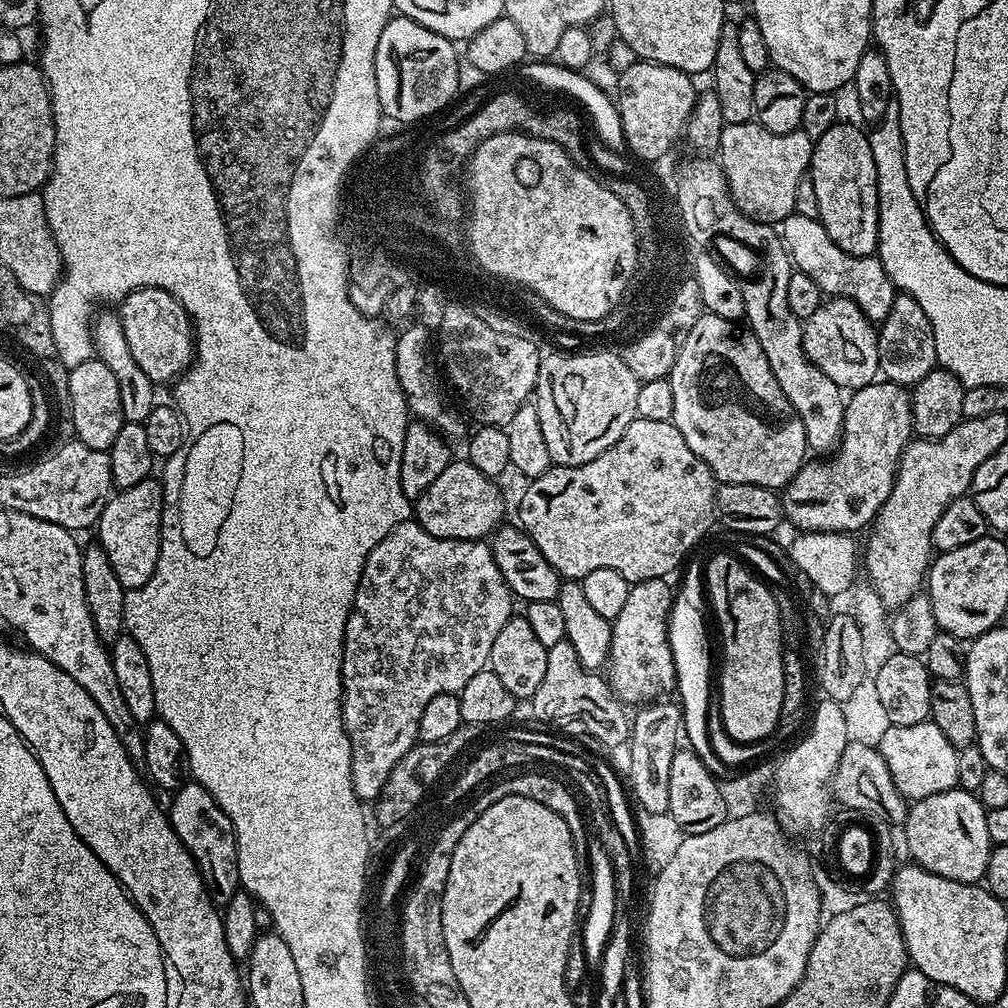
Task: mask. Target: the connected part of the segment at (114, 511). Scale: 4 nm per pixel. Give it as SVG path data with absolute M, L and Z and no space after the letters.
M149 478L124 491L117 491L102 510L98 521L98 543L106 550L114 574L118 574L118 582L122 582L126 590L146 586L158 566L163 509L164 485L159 479Z

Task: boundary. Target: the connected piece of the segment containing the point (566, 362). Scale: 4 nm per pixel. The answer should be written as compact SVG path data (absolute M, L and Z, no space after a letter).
M615 351L613 352L552 352L541 355L540 365L538 366L538 378L536 379L536 390L534 393L534 403L538 410L538 422L542 422L542 435L546 437L546 447L550 450L550 458L553 465L559 466L578 466L582 462L590 462L594 458L598 458L598 454L602 454L602 450L606 450L610 446L614 446L614 442L618 442L618 438L622 438L622 434L626 430L626 426L630 426L630 422L637 419L636 405L638 392L642 381L634 378L634 374L630 374L630 370L626 367L626 362L622 362L622 358Z

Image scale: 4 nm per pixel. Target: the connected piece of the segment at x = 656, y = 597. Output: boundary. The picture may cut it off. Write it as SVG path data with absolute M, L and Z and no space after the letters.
M667 579L647 580L631 585L622 614L612 621L612 641L606 665L606 679L612 695L625 705L643 706L661 699L663 692L673 691L676 683L668 641L668 620L672 612L674 591Z

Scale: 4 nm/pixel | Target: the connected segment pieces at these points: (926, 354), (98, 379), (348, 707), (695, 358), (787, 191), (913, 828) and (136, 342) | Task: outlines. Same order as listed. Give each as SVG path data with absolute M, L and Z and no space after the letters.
M903 294L894 298L890 314L879 321L876 337L880 371L885 381L911 386L926 378L926 374L937 367L934 330L930 326L930 318L926 318L926 310L922 310L922 306L914 302L914 298Z
M98 358L82 362L82 366L67 369L66 375L68 375L68 408L72 411L72 428L76 431L75 439L94 450L108 452L114 438L118 435L118 430L122 429L125 422L122 414L122 394L118 394L118 378L114 378L110 366L106 366L106 362Z
M409 518L390 530L364 563L364 569L358 582L356 597L352 603L352 612L346 622L344 631L344 653L342 654L342 686L344 687L344 705L342 706L342 722L344 732L350 738L350 750L352 751L352 763L355 765L356 787L361 796L375 795L376 789L383 784L384 776L387 775L388 767L392 767L392 761L397 756L404 754L405 748L414 746L418 742L418 722L422 722L422 710L426 710L426 705L430 703L430 698L434 694L460 693L474 678L474 674L485 671L488 668L490 650L494 647L494 638L498 638L502 626L512 619L514 609L512 609L514 597L512 591L508 589L508 584L502 578L502 574L496 565L496 559L492 553L491 543L484 540L447 540L446 538L434 538L434 534L426 534L422 526L416 523L415 519Z
M710 311L697 316L680 341L670 381L673 388L671 421L682 438L686 438L686 446L706 462L720 484L753 484L780 490L795 478L806 462L804 455L810 452L806 426L802 426L802 418L798 418L794 406L790 406L786 394L782 394L782 386L778 386L770 362L766 362L758 338L737 321L718 318L718 314Z
M757 122L725 124L721 134L718 163L724 172L733 204L744 215L751 216L754 220L762 220L765 224L775 225L791 216L796 211L794 193L798 191L798 182L809 171L812 163L813 143L813 137L807 136L802 130L788 134L776 134L771 133Z
M959 786L930 794L915 801L902 825L904 840L913 861L927 872L963 884L983 881L984 871L994 845L986 830L986 809L979 795L964 792Z
M139 288L119 301L118 315L134 362L153 384L163 386L167 380L175 381L190 367L194 355L192 318L174 294L157 288Z

